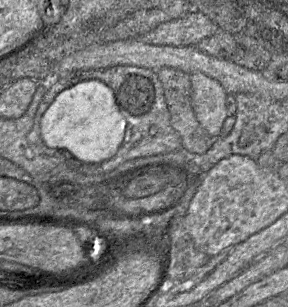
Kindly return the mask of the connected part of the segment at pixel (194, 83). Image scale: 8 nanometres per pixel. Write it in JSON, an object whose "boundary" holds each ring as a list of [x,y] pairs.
{"boundary":[[[196,72],[191,76],[192,106],[198,122],[212,138],[219,138],[228,116],[228,94],[215,79]]]}

